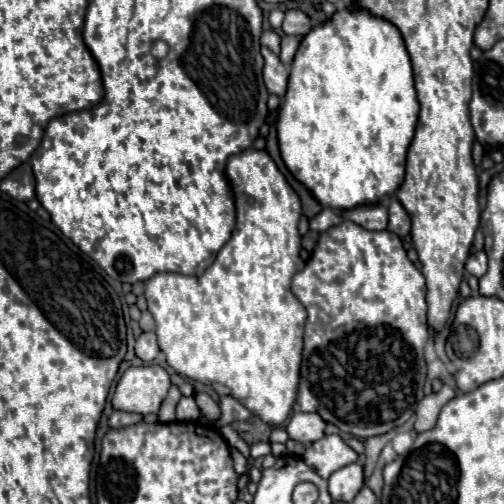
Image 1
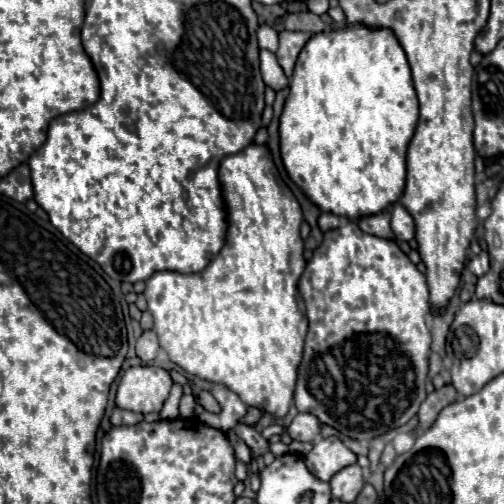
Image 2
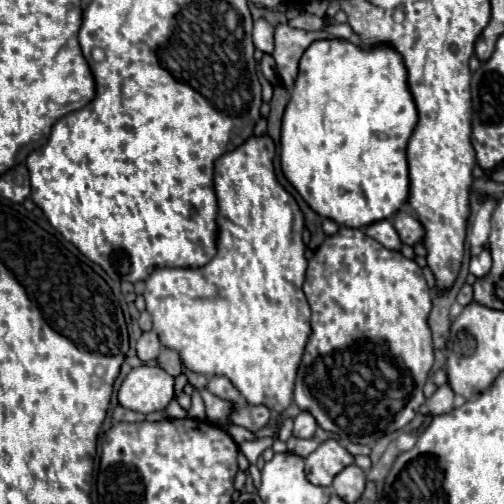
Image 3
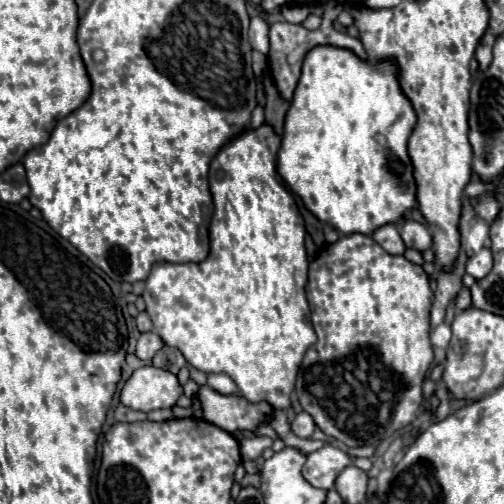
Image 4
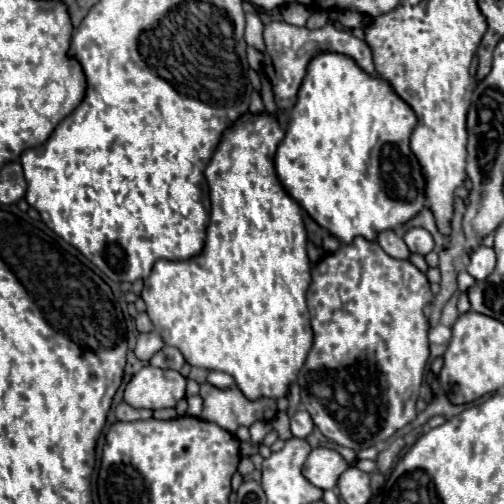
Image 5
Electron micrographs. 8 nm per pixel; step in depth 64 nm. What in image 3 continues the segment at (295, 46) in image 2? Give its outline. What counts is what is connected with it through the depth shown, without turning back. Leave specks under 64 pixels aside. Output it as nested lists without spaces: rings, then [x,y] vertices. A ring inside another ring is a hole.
[[[278,24],[274,28],[272,58],[276,60],[276,70],[280,70],[278,78],[286,90],[290,90],[296,82],[298,62],[300,62],[302,54],[306,52],[306,48],[316,40],[328,40],[328,38],[332,40],[336,36],[328,34],[324,28],[316,30],[316,32],[298,30],[298,28],[292,28],[288,24]]]

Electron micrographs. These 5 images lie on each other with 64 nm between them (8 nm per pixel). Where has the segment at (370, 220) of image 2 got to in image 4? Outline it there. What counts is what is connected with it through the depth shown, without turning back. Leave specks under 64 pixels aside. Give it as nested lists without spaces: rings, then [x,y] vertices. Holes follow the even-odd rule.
[[[386,224],[384,228],[378,228],[372,238],[388,252],[388,254],[394,254],[394,256],[402,256],[406,246],[398,234],[398,230],[392,226],[392,224]]]

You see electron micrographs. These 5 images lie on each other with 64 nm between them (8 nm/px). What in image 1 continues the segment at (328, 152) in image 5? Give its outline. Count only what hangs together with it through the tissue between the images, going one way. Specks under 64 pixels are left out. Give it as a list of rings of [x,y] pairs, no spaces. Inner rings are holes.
[[[342,8],[330,18],[328,24],[312,28],[302,38],[300,48],[294,56],[292,66],[290,66],[288,92],[284,96],[284,102],[282,102],[282,108],[278,114],[278,142],[280,142],[282,160],[284,160],[286,168],[290,170],[290,174],[294,174],[294,178],[298,182],[302,182],[322,206],[330,206],[330,208],[338,208],[338,210],[354,210],[362,204],[378,204],[378,202],[382,202],[382,198],[394,196],[404,180],[406,152],[408,152],[410,140],[414,136],[414,128],[418,122],[418,110],[420,110],[420,106],[418,106],[418,98],[416,98],[416,90],[414,90],[412,66],[410,66],[410,58],[408,58],[408,52],[406,52],[406,46],[404,46],[404,40],[400,36],[398,28],[382,18],[376,18],[368,12],[364,12],[364,10]]]

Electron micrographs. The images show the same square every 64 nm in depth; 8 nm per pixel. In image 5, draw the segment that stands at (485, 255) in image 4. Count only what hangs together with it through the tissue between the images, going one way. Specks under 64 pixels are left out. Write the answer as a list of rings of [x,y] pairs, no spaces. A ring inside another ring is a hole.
[[[480,246],[470,254],[470,266],[468,272],[476,278],[476,280],[484,280],[492,274],[492,270],[496,268],[496,254],[492,248],[488,246]]]

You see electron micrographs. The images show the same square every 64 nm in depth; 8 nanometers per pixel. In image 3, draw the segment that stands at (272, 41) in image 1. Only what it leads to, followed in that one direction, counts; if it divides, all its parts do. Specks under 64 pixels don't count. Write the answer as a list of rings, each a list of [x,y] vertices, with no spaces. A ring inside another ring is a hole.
[[[254,20],[254,30],[252,30],[252,40],[254,40],[254,46],[266,54],[272,52],[274,44],[272,44],[272,32],[274,32],[274,26],[268,24],[266,20]]]

